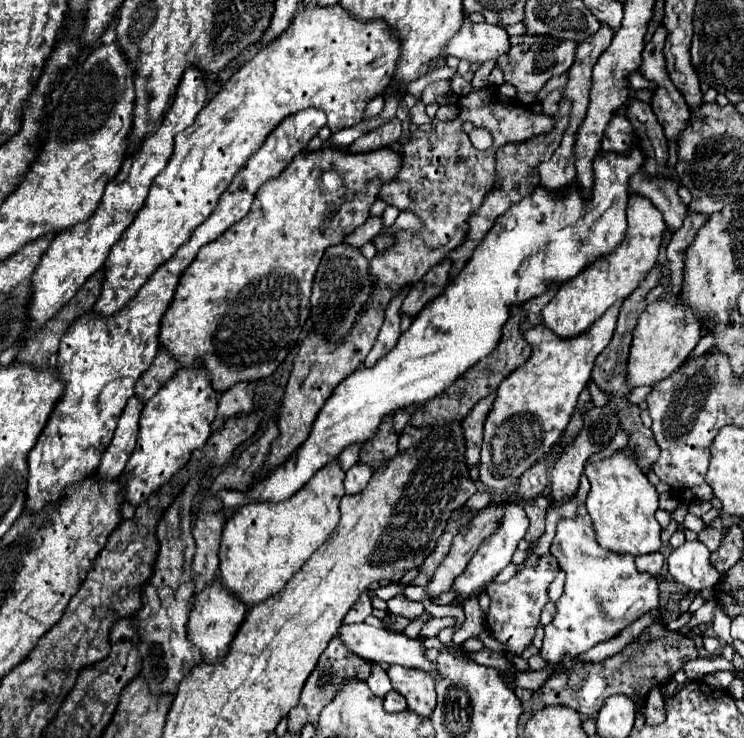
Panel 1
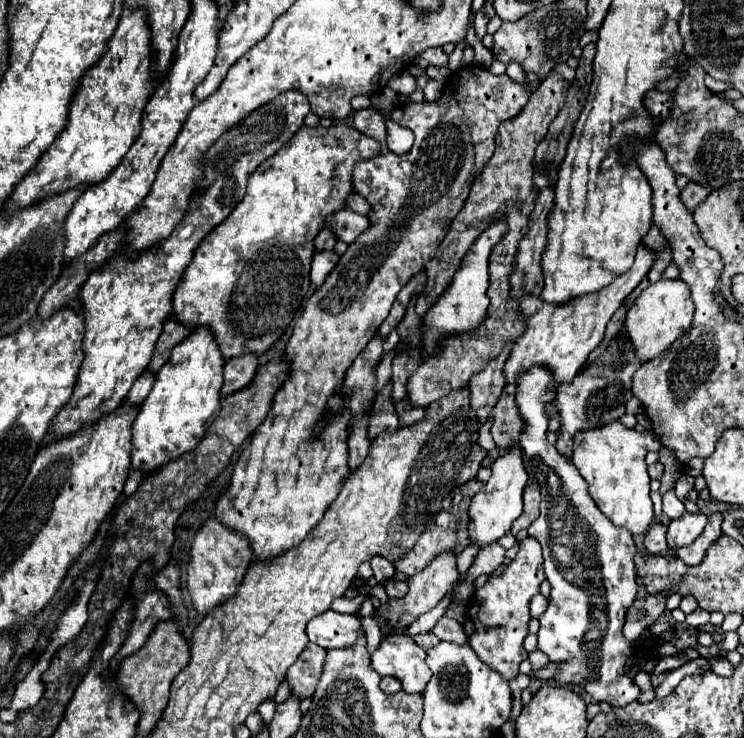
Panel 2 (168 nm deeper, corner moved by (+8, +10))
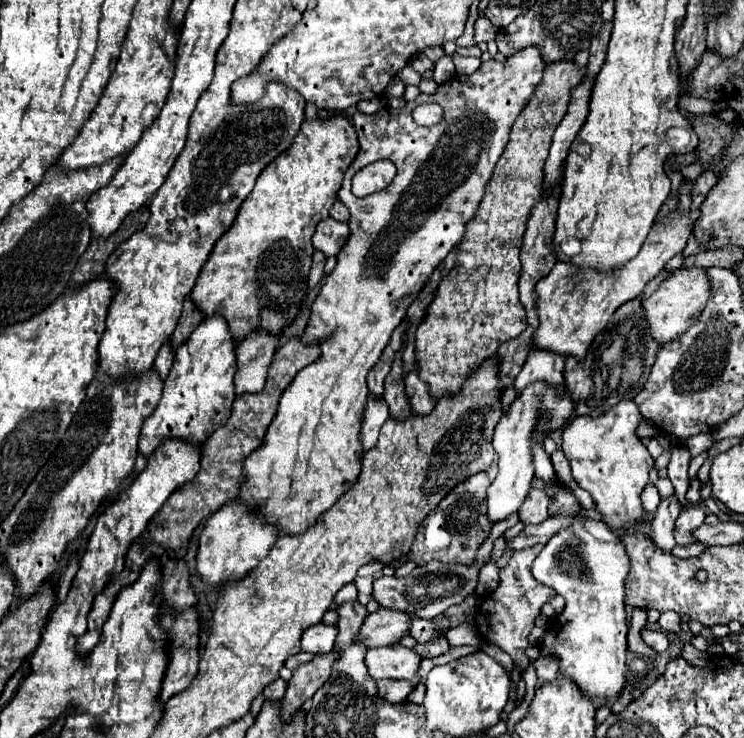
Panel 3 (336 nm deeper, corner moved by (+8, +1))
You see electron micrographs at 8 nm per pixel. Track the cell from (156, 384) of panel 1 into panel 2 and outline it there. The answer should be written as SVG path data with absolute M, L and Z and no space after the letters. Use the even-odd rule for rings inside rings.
M170 318L166 324L164 324L164 330L156 342L156 348L154 348L154 356L150 360L150 364L166 364L168 358L170 358L170 352L172 348L182 342L186 336L190 334L190 330L182 324L178 324L174 318Z

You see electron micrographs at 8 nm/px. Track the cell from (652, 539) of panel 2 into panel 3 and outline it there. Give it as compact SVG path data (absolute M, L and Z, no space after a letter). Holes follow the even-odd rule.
M676 495L666 497L660 501L654 519L652 519L652 541L656 547L660 547L662 551L672 551L674 547L674 521L682 511L682 503L678 501Z

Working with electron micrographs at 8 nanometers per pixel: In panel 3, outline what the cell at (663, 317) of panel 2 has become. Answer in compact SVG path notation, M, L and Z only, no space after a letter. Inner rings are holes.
M692 267L692 269L676 269L668 279L660 283L660 287L644 299L644 311L646 319L650 323L650 333L660 345L666 345L668 341L676 339L682 331L690 329L702 309L706 307L706 301L710 297L710 279L706 275L704 267Z

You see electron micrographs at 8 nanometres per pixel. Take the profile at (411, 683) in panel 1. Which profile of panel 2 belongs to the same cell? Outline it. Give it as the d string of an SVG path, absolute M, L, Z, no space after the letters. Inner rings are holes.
M406 634L386 636L370 660L378 674L398 678L406 694L422 694L432 676L426 666L426 652Z

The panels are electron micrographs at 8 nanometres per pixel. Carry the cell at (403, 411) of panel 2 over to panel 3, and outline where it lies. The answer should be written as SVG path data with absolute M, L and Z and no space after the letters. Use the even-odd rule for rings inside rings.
M414 365L414 369L406 375L404 383L406 383L406 391L410 397L412 411L420 413L420 415L428 415L434 409L436 399L430 395L428 385L418 377L418 365Z

